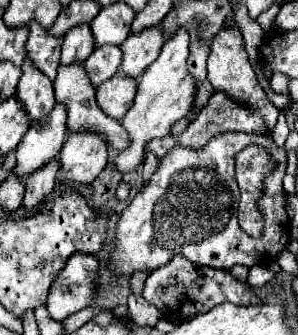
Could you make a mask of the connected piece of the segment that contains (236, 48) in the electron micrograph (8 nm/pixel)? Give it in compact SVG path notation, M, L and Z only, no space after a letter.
M224 26L210 44L210 56L208 56L208 80L212 82L216 92L224 92L228 94L232 100L246 104L250 110L256 110L262 114L262 118L268 122L268 126L274 126L278 120L280 110L266 98L250 62L248 62L248 54L244 48L244 38L242 32L236 26Z

